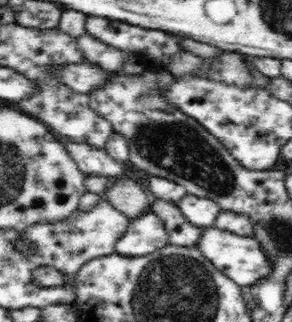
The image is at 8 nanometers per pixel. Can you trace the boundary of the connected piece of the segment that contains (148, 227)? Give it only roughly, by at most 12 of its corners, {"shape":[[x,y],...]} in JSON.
{"shape":[[155,213],[130,221],[115,251],[141,257],[169,243]]}

